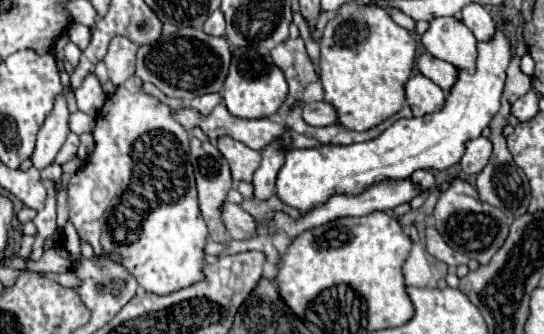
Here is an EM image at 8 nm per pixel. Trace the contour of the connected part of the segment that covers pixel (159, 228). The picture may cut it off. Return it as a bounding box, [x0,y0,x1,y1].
[67,76,209,296]

